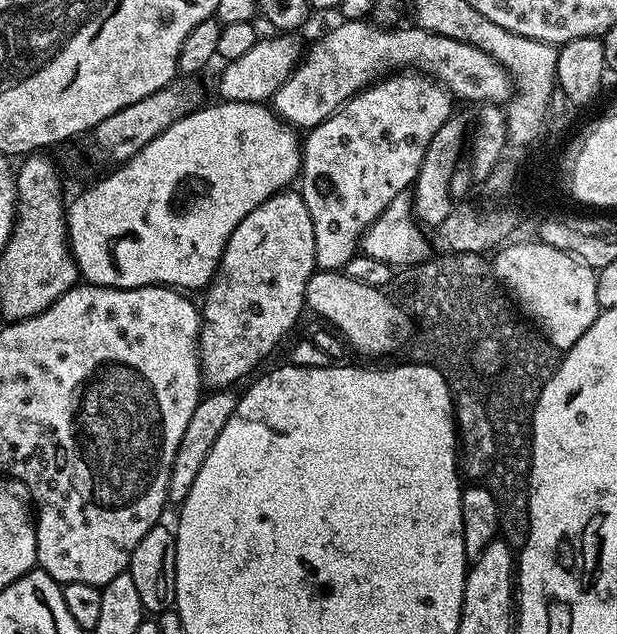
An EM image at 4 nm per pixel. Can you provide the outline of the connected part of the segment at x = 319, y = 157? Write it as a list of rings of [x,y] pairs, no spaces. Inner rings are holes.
[[[392,72],[364,86],[336,114],[306,131],[301,142],[301,193],[313,220],[318,269],[342,271],[360,249],[362,236],[373,220],[418,179],[433,136],[453,113],[451,102],[453,95],[434,78],[418,72]]]

